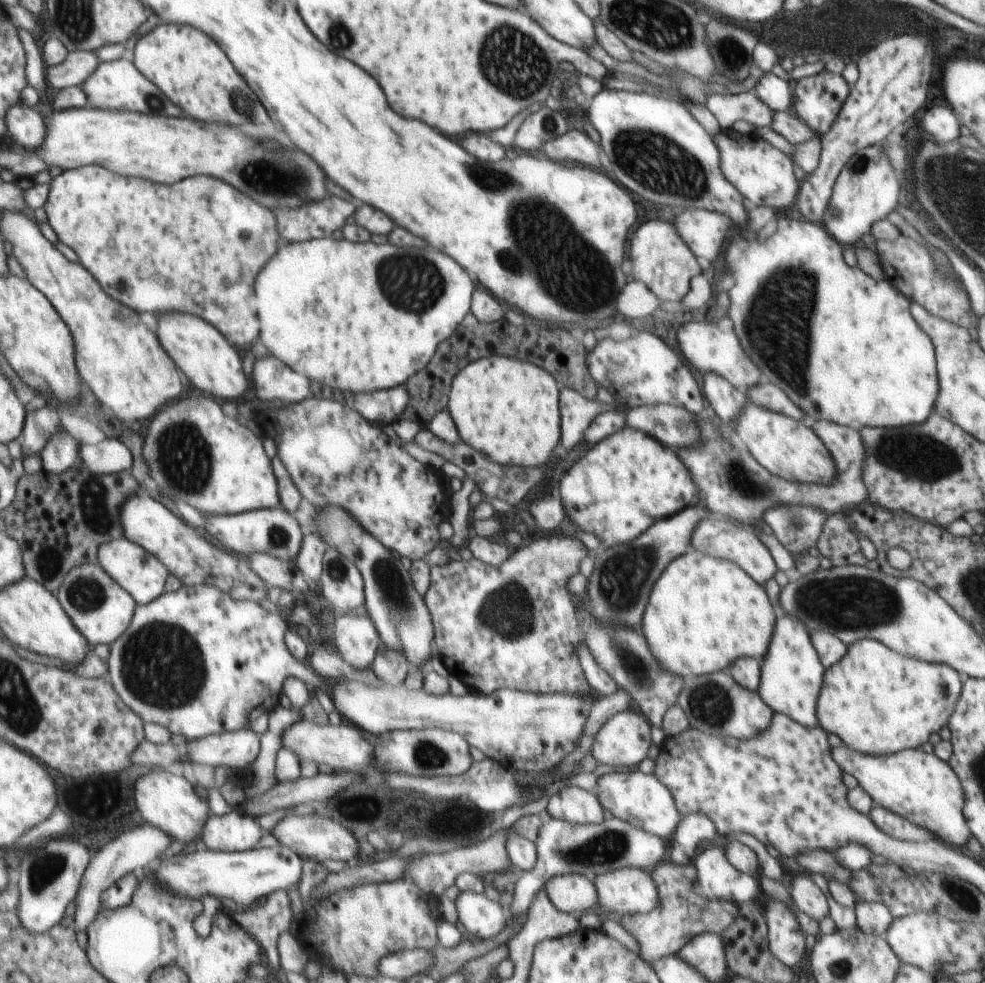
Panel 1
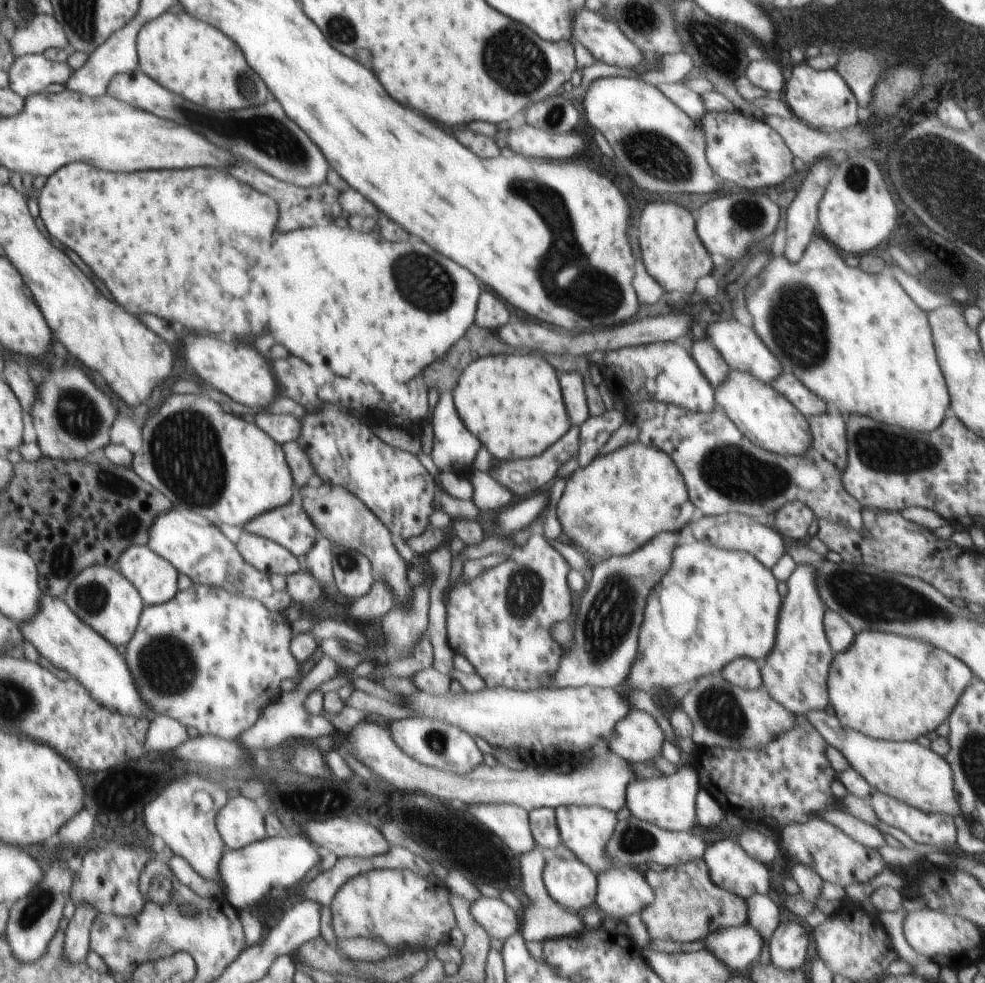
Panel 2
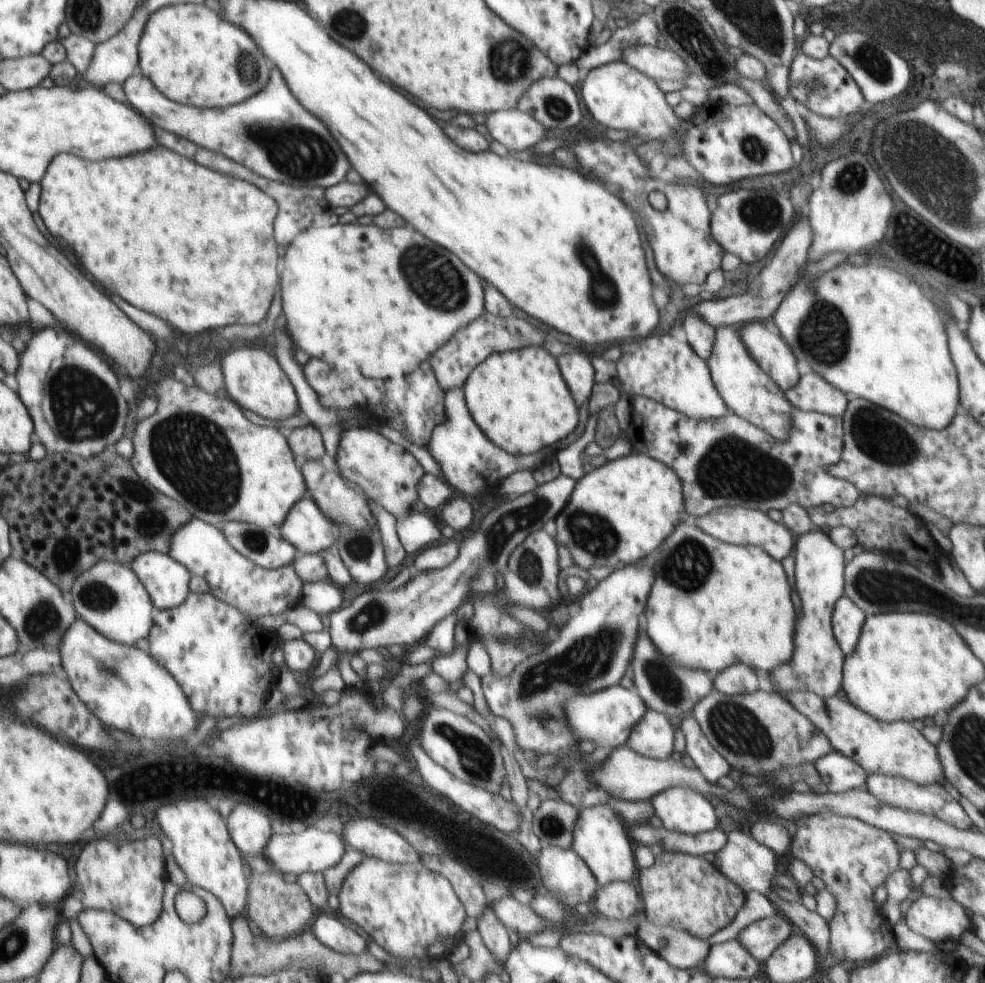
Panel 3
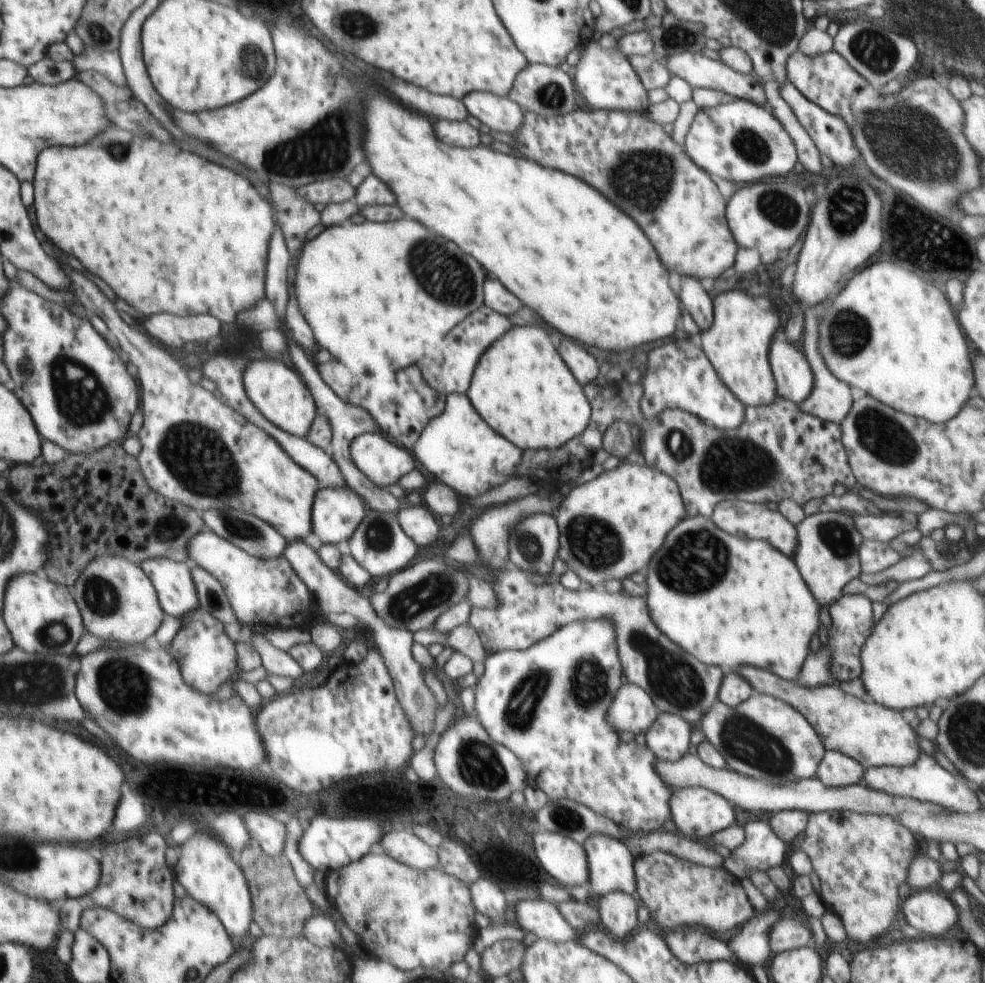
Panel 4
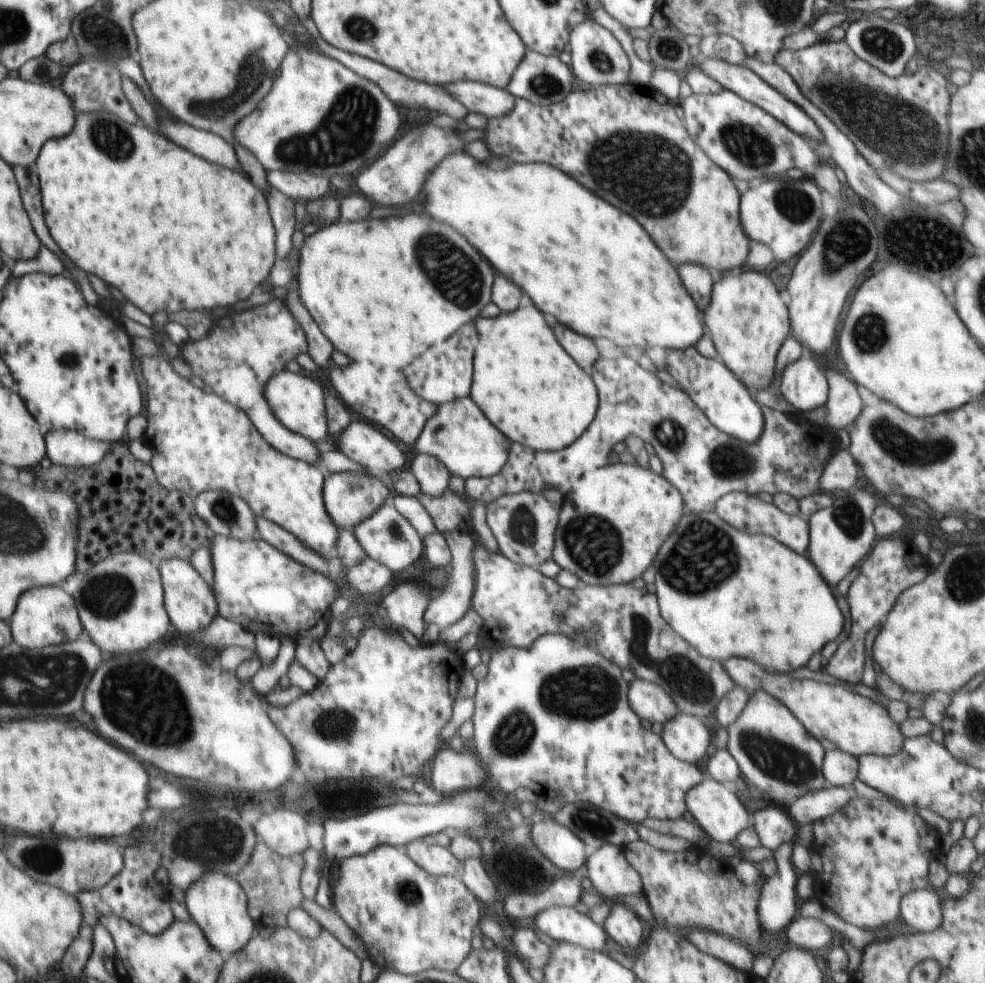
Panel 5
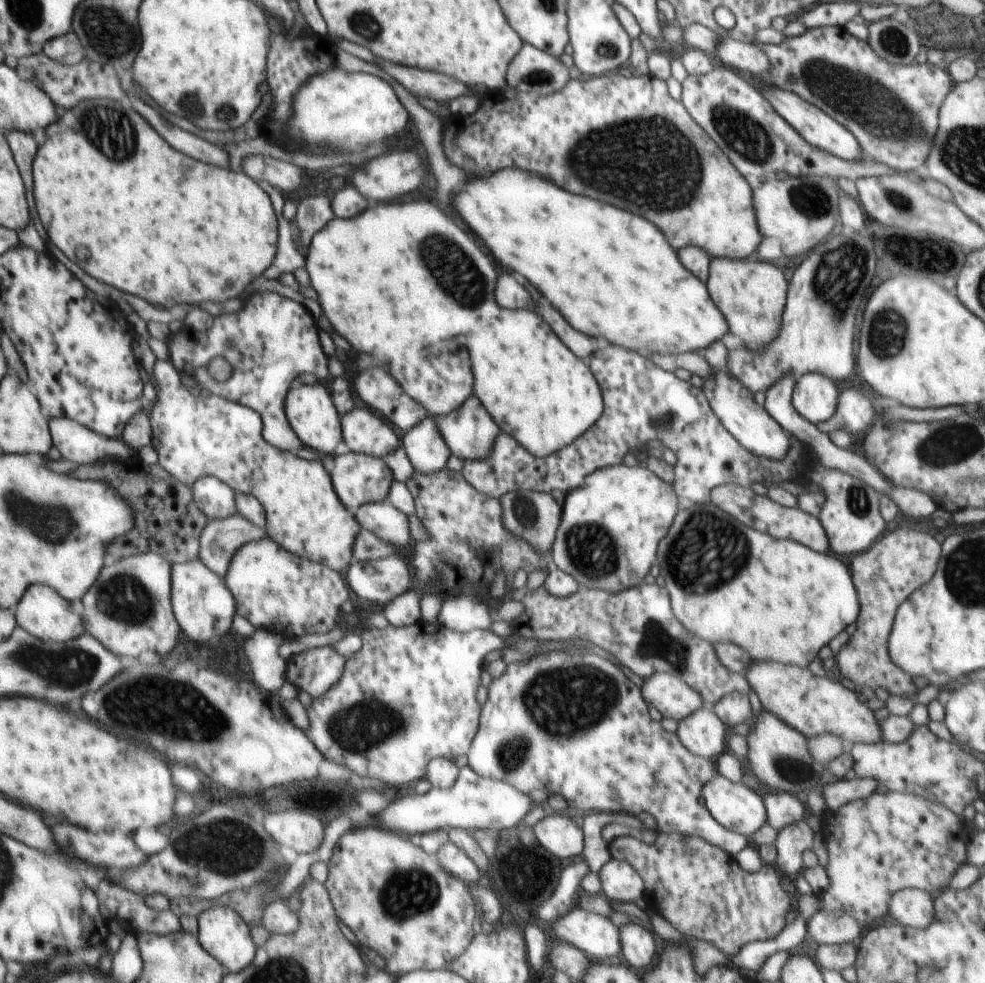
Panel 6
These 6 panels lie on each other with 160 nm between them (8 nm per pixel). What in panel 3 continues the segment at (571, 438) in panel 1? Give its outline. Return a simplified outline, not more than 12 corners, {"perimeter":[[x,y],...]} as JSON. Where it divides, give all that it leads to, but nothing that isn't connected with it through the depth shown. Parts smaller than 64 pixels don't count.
{"perimeter":[[576,350],[556,360],[578,407],[596,380],[589,356]]}

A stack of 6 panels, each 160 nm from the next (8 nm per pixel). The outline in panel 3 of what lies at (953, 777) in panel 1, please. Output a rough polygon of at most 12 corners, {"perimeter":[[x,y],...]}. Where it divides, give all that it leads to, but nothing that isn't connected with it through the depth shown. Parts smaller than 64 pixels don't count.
{"perimeter":[[783,695],[870,774],[944,785],[937,748],[910,722],[846,698]]}

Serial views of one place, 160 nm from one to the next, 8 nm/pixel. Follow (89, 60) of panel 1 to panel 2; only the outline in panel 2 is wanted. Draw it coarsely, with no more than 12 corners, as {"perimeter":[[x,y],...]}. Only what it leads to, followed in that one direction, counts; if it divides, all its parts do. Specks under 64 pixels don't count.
{"perimeter":[[42,53],[20,56],[9,84],[21,98],[66,85],[72,68]]}

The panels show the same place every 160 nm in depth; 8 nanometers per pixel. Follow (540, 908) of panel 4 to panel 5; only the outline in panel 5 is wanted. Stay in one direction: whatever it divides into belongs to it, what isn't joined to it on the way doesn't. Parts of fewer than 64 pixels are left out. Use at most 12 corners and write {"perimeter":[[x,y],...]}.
{"perimeter":[[546,907],[536,928],[606,951],[605,929],[574,907]]}

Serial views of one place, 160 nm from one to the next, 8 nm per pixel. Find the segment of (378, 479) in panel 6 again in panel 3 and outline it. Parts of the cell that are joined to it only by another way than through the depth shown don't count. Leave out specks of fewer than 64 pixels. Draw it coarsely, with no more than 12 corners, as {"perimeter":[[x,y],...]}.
{"perimeter":[[310,490],[280,526],[301,554],[325,552],[341,527],[312,500]]}

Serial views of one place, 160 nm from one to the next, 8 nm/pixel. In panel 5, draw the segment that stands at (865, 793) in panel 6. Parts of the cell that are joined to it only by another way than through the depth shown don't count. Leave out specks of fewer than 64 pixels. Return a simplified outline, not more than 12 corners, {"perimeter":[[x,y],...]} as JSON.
{"perimeter":[[827,784],[786,807],[799,827],[834,814],[850,796]]}

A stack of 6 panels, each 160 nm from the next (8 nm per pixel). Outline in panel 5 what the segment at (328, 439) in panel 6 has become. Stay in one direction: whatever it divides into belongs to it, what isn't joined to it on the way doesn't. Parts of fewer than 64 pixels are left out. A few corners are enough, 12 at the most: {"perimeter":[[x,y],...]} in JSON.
{"perimeter":[[284,368],[263,390],[274,416],[313,443],[328,440],[325,394]]}

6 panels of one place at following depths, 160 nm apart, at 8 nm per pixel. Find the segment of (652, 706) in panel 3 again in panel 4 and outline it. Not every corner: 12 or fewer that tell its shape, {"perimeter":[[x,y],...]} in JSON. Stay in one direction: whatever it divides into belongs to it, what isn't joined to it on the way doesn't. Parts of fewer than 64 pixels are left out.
{"perimeter":[[491,571],[471,609],[486,655],[608,617],[624,676],[694,724],[725,672],[662,634],[645,598]]}

